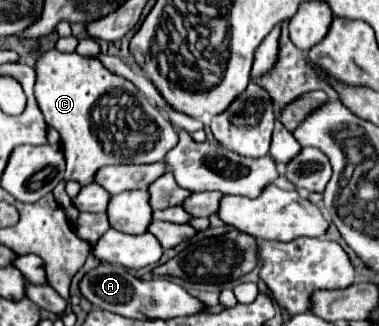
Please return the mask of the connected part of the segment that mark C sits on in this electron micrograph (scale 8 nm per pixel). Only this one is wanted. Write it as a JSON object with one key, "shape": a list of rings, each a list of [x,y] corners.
{"shape":[[[47,50],[37,56],[35,72],[37,104],[45,122],[61,134],[61,148],[67,160],[65,180],[75,180],[83,186],[93,182],[91,176],[95,176],[95,168],[107,164],[161,162],[175,146],[177,132],[165,114],[161,114],[133,82],[109,72],[97,58]]]}

